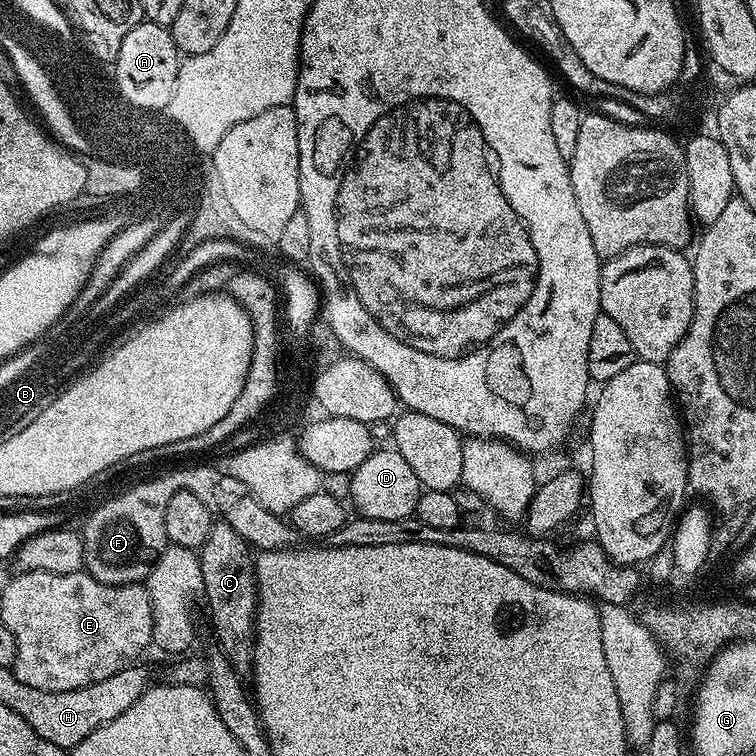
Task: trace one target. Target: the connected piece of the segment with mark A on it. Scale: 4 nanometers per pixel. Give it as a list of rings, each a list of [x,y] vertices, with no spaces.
[[[141,22],[122,38],[120,47],[115,49],[116,65],[114,77],[117,80],[117,90],[123,97],[135,101],[139,109],[164,110],[167,109],[170,98],[174,94],[174,82],[178,82],[178,70],[182,59],[181,52],[176,48],[176,43],[171,31],[162,24],[150,24]]]

